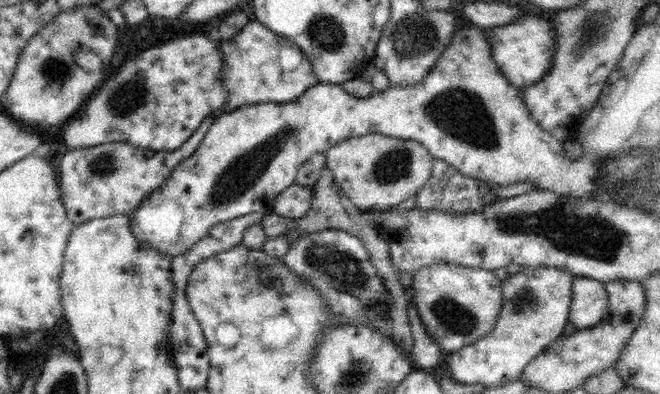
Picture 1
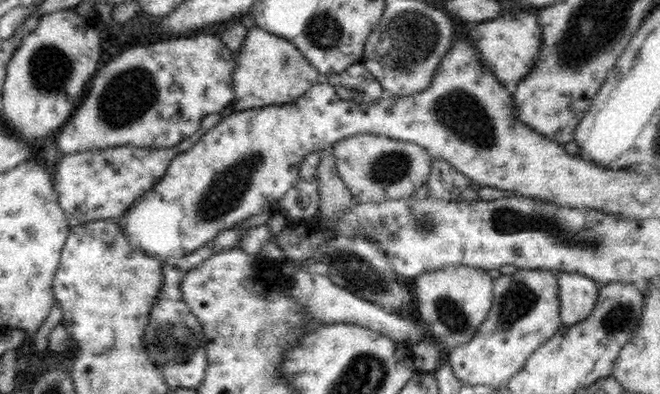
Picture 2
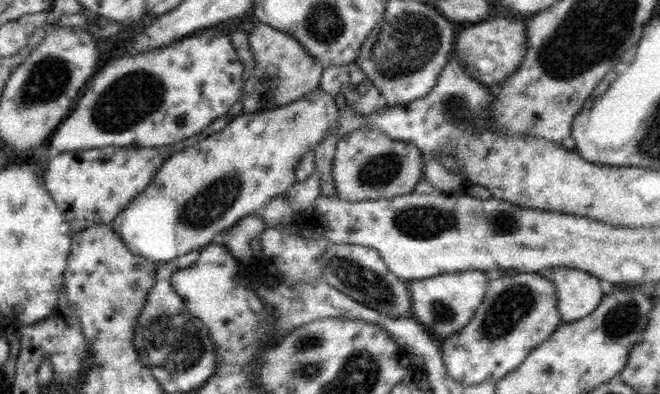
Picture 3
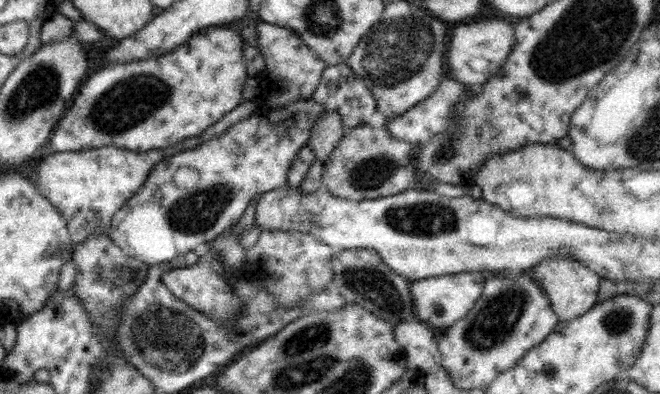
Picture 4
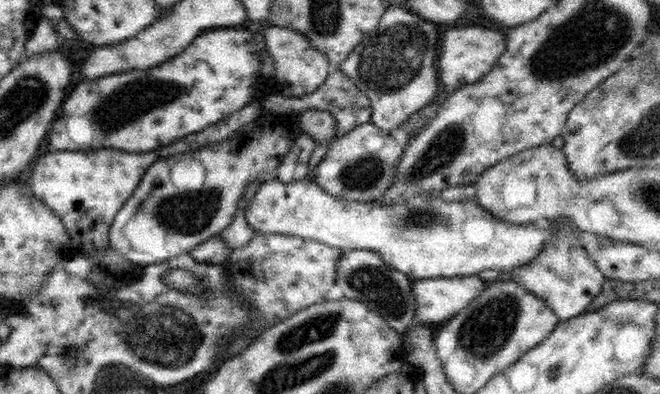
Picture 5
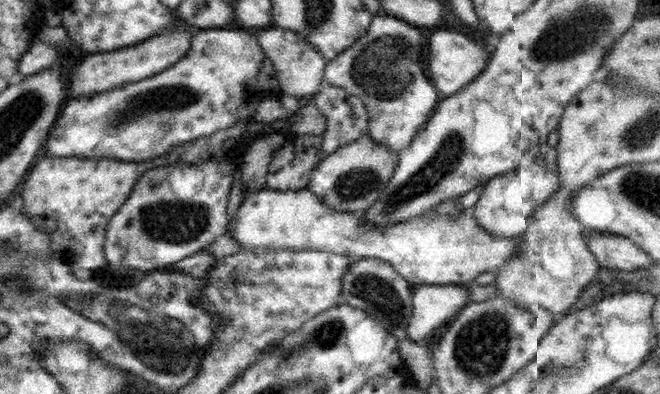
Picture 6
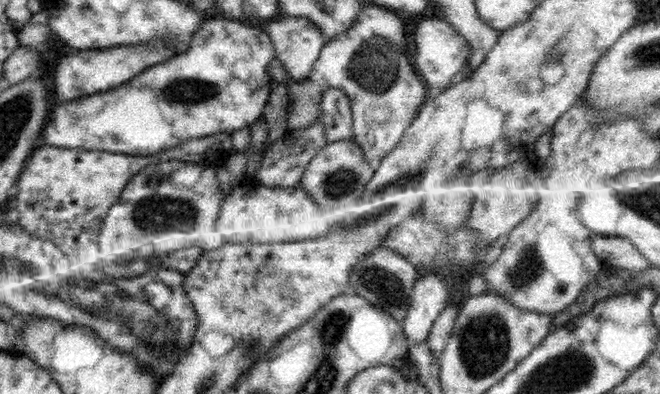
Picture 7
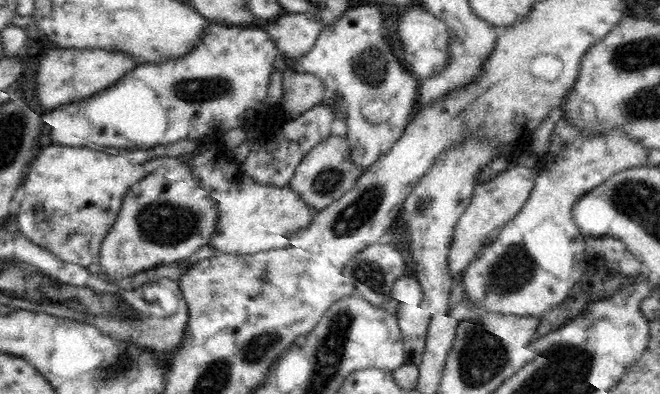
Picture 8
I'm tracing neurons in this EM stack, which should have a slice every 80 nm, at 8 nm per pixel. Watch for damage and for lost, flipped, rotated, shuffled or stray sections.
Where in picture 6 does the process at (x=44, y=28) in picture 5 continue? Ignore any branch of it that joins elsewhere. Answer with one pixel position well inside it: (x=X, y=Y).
(x=40, y=56)

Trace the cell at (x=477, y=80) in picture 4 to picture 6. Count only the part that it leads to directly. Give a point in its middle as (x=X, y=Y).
(x=453, y=59)

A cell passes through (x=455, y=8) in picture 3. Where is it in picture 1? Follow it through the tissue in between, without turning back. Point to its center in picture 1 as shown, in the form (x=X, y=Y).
(x=488, y=15)

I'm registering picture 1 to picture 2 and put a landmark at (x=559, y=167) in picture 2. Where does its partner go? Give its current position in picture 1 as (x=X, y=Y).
(x=559, y=164)

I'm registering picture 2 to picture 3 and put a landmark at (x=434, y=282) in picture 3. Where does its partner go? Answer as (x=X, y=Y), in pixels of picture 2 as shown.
(x=437, y=281)

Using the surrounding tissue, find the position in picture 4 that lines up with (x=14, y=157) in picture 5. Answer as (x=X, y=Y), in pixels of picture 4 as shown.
(x=15, y=156)

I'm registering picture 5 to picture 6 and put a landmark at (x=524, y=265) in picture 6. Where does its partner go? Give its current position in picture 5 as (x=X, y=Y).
(x=528, y=259)

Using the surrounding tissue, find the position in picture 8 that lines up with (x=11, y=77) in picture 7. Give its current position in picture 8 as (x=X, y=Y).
(x=7, y=74)

